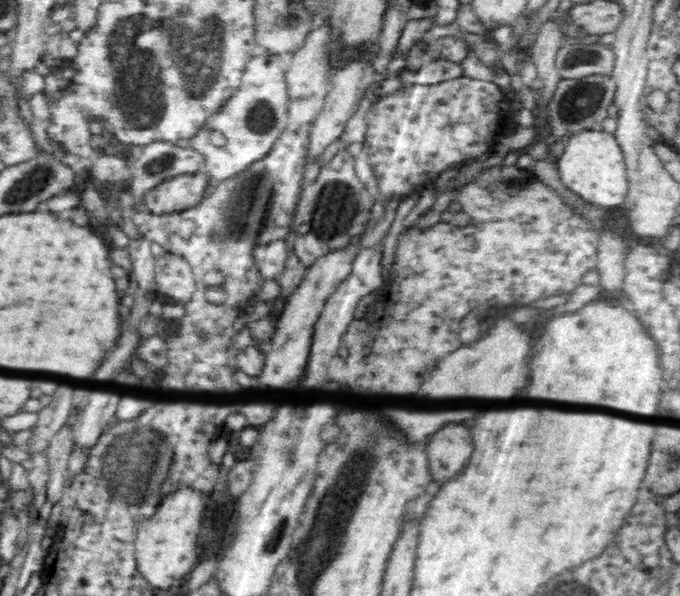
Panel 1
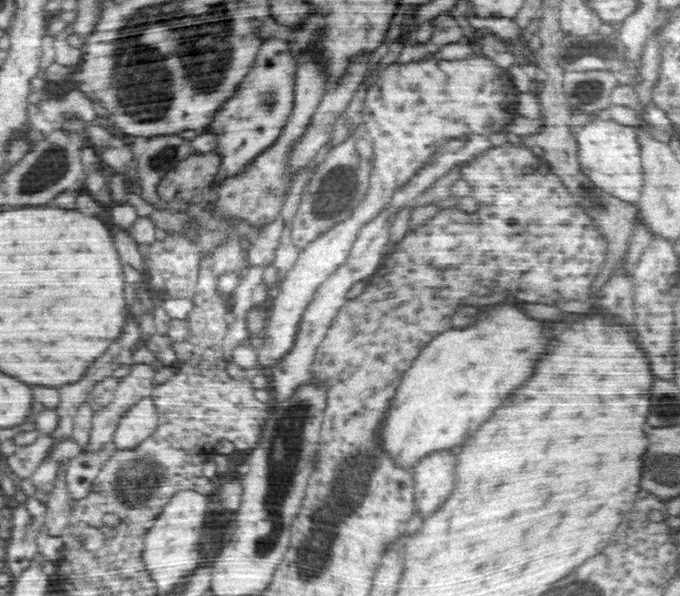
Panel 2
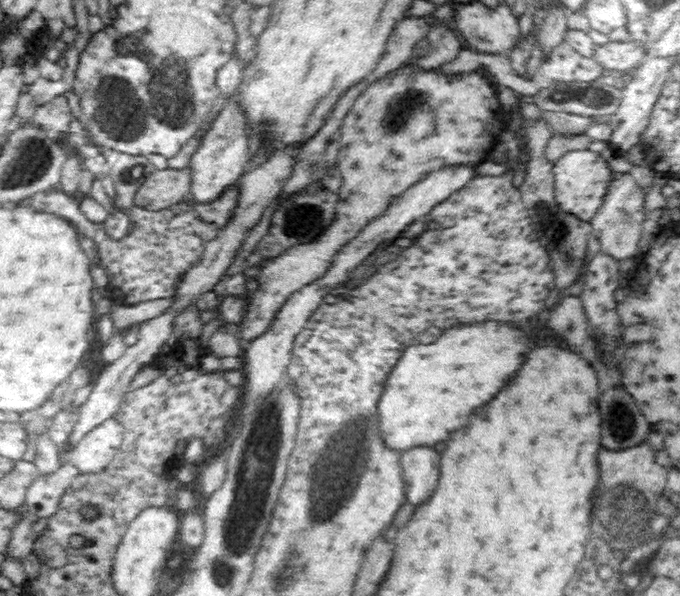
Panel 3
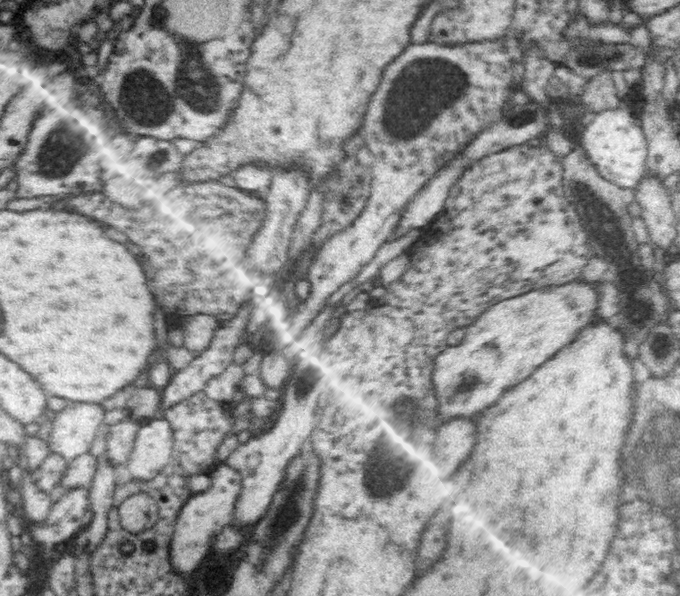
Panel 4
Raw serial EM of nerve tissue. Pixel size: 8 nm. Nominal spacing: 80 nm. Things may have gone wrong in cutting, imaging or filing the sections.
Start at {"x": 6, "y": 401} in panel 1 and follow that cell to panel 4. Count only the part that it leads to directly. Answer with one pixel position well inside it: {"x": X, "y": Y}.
{"x": 16, "y": 391}

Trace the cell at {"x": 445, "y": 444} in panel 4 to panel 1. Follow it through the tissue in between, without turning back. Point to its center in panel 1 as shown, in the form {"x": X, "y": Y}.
{"x": 449, "y": 450}

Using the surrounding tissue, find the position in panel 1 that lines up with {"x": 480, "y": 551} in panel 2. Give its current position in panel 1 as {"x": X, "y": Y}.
{"x": 496, "y": 519}

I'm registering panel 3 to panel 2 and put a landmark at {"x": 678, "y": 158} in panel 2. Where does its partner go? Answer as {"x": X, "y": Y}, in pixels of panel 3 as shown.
{"x": 637, "y": 184}

